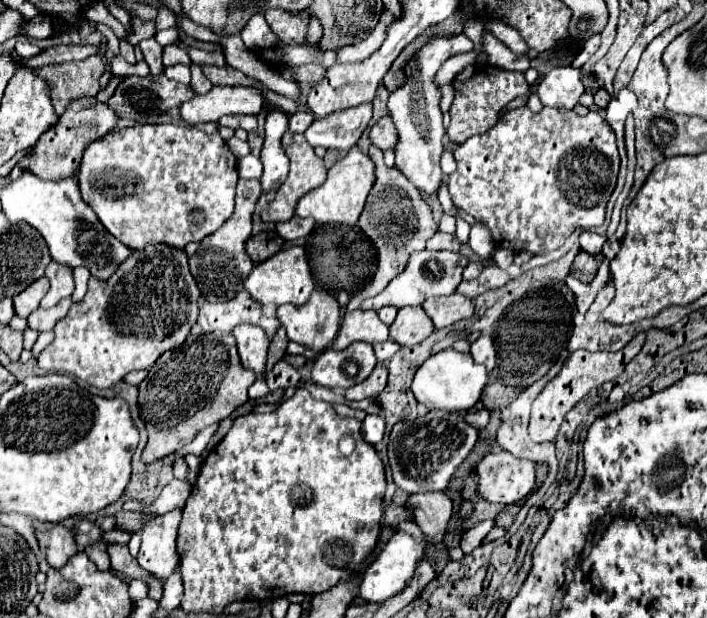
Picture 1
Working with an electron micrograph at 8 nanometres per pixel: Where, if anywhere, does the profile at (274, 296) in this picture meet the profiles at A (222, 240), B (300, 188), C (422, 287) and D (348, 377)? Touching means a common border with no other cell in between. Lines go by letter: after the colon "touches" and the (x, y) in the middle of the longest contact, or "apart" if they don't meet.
A: touches (248, 275)
B: apart
C: apart
D: apart

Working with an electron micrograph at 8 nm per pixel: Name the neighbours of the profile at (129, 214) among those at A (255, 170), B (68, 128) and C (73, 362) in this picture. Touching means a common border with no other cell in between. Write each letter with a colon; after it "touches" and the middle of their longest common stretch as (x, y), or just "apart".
A: touches (236, 169)
B: touches (88, 144)
C: touches (158, 242)

